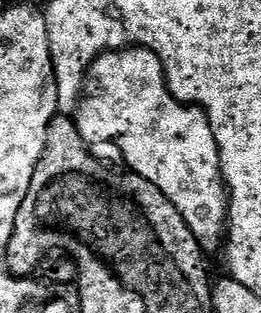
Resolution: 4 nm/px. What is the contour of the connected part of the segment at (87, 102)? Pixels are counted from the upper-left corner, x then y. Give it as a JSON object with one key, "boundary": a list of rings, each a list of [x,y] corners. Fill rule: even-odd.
{"boundary":[[[142,46],[126,50],[109,50],[107,54],[92,61],[84,79],[82,97],[74,111],[74,121],[78,132],[89,144],[113,142],[120,149],[129,171],[154,184],[174,208],[186,220],[190,232],[200,242],[201,247],[221,245],[226,234],[228,217],[228,195],[224,175],[220,173],[220,149],[214,140],[214,132],[208,117],[195,104],[185,104],[173,98],[168,91],[168,81],[164,78],[164,65],[159,56]]]}

